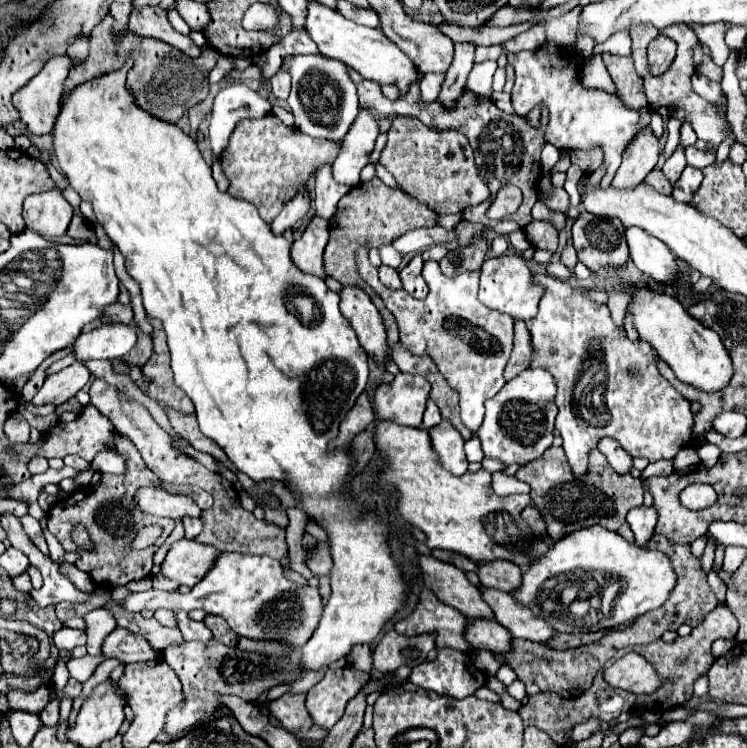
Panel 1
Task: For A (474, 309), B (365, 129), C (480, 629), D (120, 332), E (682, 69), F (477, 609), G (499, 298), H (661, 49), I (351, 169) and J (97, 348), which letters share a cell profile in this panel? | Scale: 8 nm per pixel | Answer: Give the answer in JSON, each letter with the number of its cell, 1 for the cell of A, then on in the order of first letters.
{"A":1,"B":2,"C":3,"D":4,"E":5,"F":6,"G":7,"H":8,"I":2,"J":4}

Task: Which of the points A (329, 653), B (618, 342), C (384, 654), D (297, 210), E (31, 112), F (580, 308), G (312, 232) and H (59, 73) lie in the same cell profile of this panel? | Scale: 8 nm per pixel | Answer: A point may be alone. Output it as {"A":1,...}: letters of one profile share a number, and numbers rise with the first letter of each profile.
{"A":1,"B":2,"C":3,"D":4,"E":5,"F":2,"G":6,"H":5}

